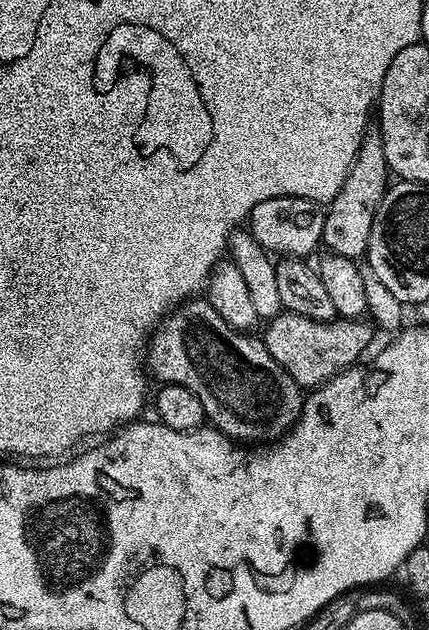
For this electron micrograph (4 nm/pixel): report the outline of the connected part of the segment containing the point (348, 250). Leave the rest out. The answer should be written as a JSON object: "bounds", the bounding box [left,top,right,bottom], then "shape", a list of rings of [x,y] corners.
{"bounds":[321,131,390,259],"shape":[[[369,131],[361,139],[361,146],[343,179],[343,187],[328,202],[325,209],[325,222],[321,245],[329,253],[354,259],[364,258],[365,248],[371,235],[371,223],[385,190],[390,184],[389,164],[383,155],[383,141],[380,132]]]}

